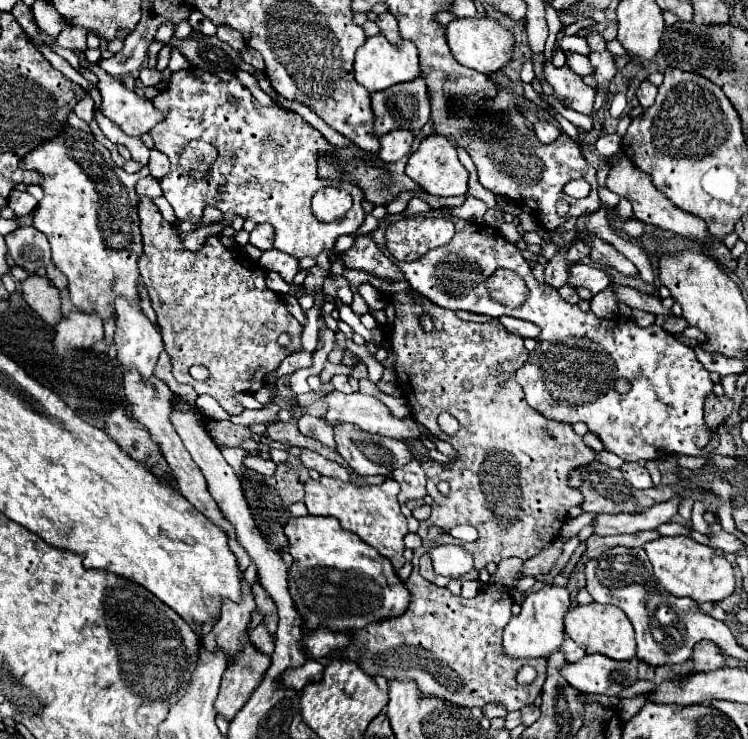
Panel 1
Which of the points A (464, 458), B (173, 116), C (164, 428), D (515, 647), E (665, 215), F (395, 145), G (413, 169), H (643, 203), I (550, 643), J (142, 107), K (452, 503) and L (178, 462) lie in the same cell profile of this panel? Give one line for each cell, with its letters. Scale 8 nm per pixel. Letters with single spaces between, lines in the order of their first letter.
A K
B
C L
D I
E H
F
G
J

